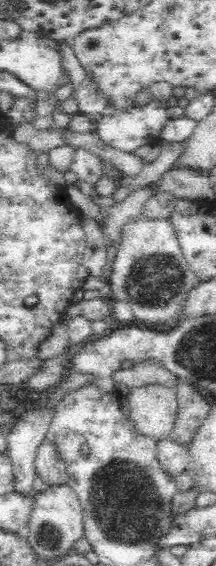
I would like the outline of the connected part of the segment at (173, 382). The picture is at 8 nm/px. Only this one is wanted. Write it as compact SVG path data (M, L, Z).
M135 364L132 369L117 369L111 378L115 383L123 384L129 389L143 387L165 387L177 393L180 381L169 375L159 364Z

